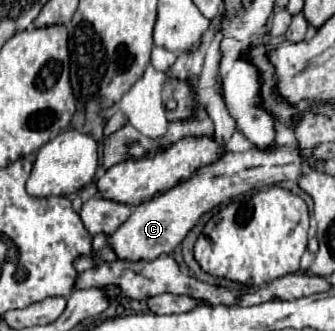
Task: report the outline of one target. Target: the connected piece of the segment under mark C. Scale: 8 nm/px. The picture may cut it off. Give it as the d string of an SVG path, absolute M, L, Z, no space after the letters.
M277 146L275 150L259 150L251 148L249 152L227 152L221 160L215 164L203 166L197 174L193 174L187 182L177 184L175 188L167 190L165 194L159 194L151 198L149 202L143 202L135 208L135 212L127 218L125 224L121 224L113 234L109 234L107 244L117 254L119 260L155 260L161 254L173 252L177 244L187 236L187 232L199 222L199 218L241 196L251 190L259 190L261 186L271 186L283 180L297 180L303 174L303 168L307 162L297 154L297 146L291 150L285 146Z

